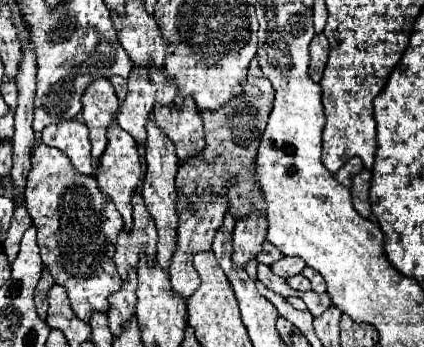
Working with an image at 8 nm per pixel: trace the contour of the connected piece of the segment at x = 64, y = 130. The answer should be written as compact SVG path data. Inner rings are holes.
M63 121L53 123L43 129L41 139L45 145L53 145L61 149L73 163L77 173L93 175L91 169L91 141L87 127L79 121Z

